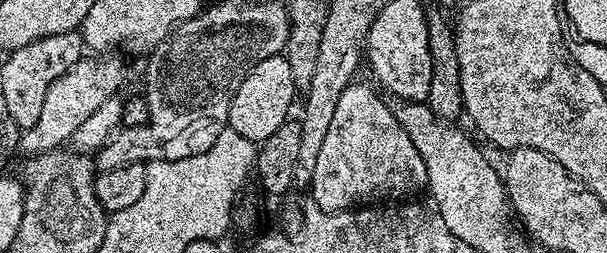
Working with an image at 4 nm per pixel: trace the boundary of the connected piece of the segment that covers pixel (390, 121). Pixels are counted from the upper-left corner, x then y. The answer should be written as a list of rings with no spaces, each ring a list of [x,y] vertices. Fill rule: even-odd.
[[[354,83],[339,95],[339,103],[335,106],[335,115],[331,119],[331,127],[323,139],[323,148],[319,151],[315,169],[312,171],[311,200],[325,213],[340,213],[360,206],[364,197],[373,199],[409,199],[417,192],[424,190],[429,184],[427,167],[415,151],[415,143],[403,131],[399,119],[395,119],[390,102],[384,96],[377,97],[378,90],[372,84]]]

